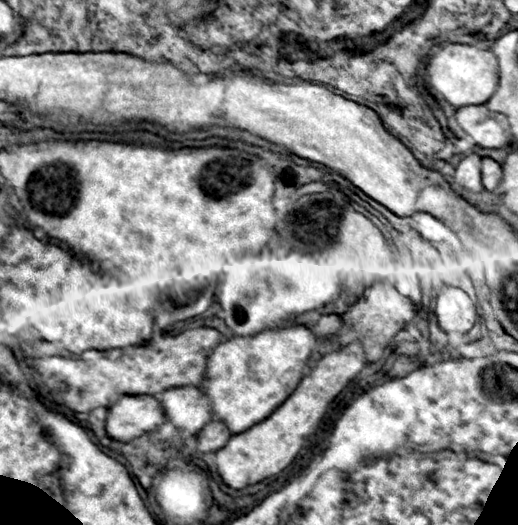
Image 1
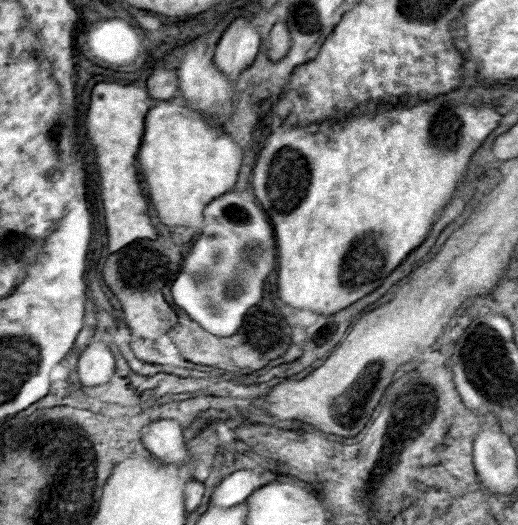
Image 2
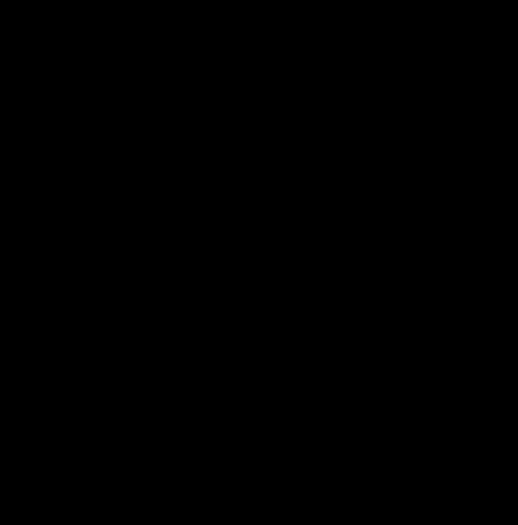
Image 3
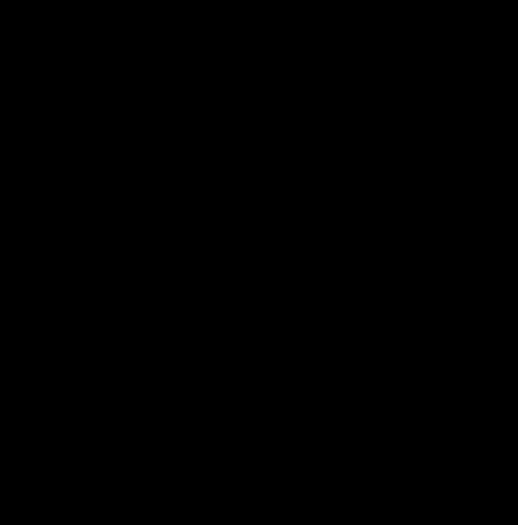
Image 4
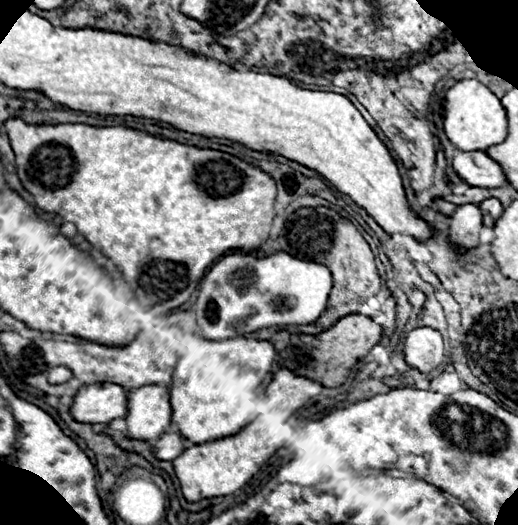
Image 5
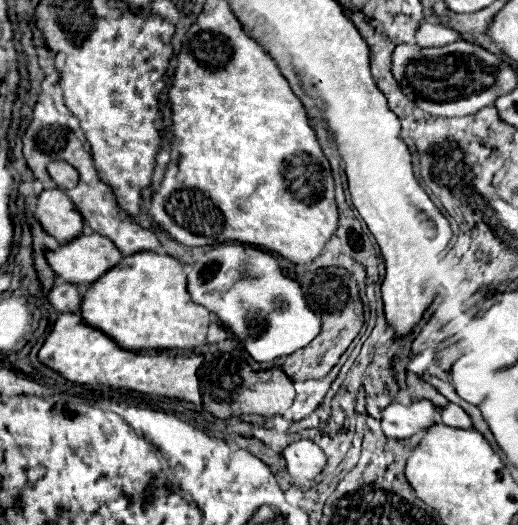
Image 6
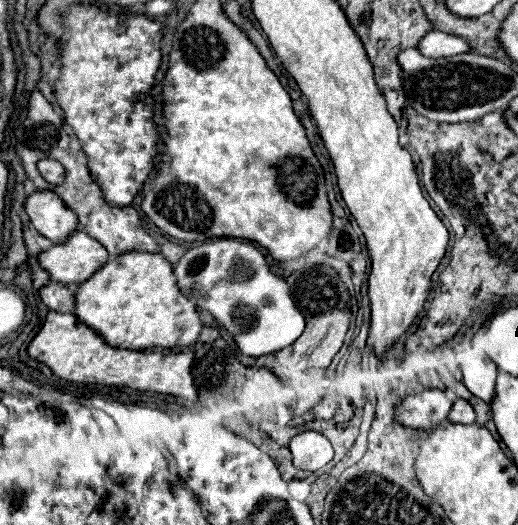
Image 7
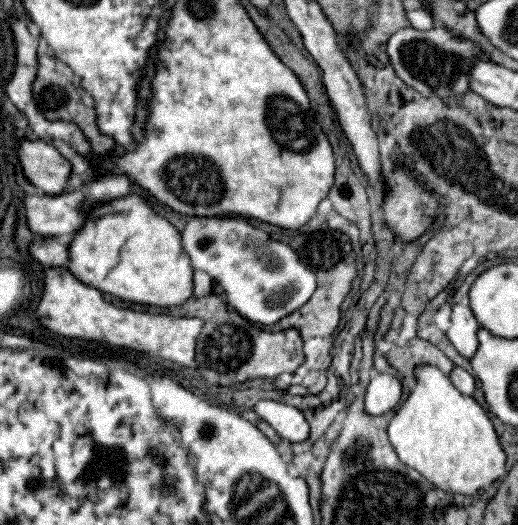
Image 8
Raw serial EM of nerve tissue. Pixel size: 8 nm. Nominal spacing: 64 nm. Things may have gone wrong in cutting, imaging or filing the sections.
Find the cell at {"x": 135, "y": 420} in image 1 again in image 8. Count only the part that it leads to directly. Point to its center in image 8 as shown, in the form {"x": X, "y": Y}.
{"x": 45, "y": 167}

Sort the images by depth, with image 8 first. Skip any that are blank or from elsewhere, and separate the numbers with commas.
8, 2, 6, 7, 5, 1

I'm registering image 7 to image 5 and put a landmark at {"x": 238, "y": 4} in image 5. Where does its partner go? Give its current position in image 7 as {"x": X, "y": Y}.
{"x": 451, "y": 94}

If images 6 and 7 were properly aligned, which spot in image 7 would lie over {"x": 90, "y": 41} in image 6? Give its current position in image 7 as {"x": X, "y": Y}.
{"x": 79, "y": 37}

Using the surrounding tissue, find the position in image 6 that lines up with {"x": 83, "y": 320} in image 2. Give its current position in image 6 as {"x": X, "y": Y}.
{"x": 253, "y": 454}

